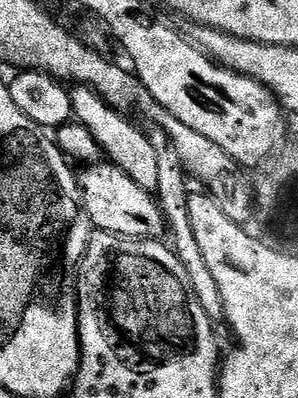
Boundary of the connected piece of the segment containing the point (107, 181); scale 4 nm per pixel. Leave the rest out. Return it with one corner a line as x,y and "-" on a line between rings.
104,162
85,168
88,169
84,173
81,171
78,179
84,209
92,219
93,229
119,236
133,236
139,240
155,240
165,235
164,210
153,193
138,186
138,182
134,182
134,178
130,178
130,174
123,172
117,164

